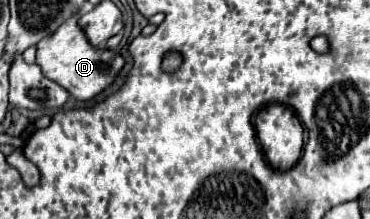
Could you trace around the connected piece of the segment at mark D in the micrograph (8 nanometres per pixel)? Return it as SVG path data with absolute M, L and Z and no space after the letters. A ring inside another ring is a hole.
M71 17L57 29L53 35L45 37L37 45L37 65L41 67L43 75L55 83L59 83L63 89L69 91L77 101L89 101L103 93L113 81L117 79L119 71L125 65L125 59L111 49L97 49L93 47L85 33L77 25L77 17Z

